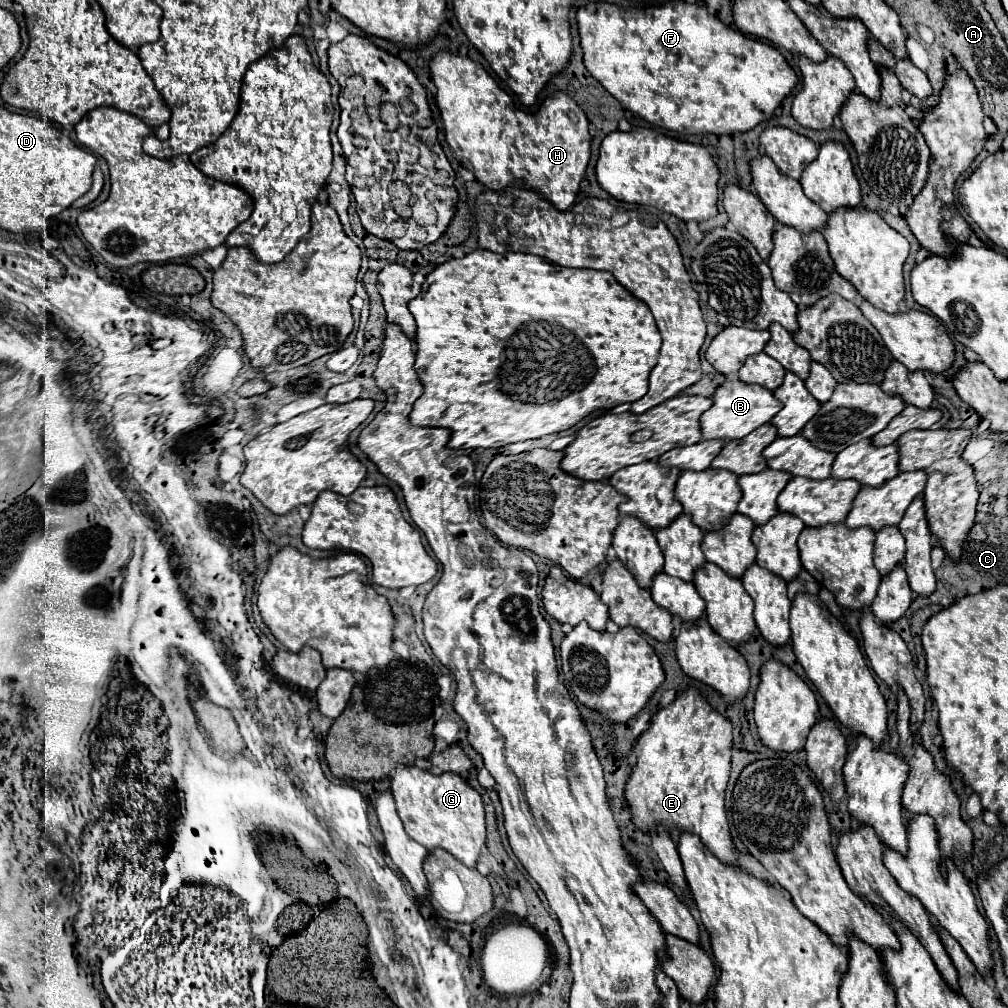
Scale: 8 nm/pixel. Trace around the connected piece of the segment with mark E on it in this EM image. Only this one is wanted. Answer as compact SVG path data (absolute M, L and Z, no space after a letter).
M688 688L668 708L658 710L650 728L636 740L634 752L636 764L626 780L624 798L636 828L642 832L664 830L670 838L692 832L722 864L736 866L736 846L724 806L732 754L730 720L712 710L698 690Z

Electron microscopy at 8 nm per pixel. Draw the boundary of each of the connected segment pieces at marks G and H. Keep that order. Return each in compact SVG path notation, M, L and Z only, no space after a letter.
M398 766L394 770L390 790L394 794L396 810L404 822L406 834L410 834L416 842L422 842L422 846L426 846L430 852L434 848L444 848L466 866L476 866L486 842L484 804L478 790L474 790L458 774L450 772L434 776L416 766Z
M438 52L432 58L430 72L432 82L436 84L438 90L436 104L442 114L446 142L460 160L460 164L468 168L478 182L496 192L502 192L502 188L508 186L536 190L544 198L548 198L548 202L554 204L554 208L560 212L568 210L574 204L590 160L590 134L588 134L590 122L582 112L582 108L570 96L566 96L564 92L556 92L552 98L544 100L538 112L522 110L520 106L514 104L512 96L504 92L480 64L450 52Z

